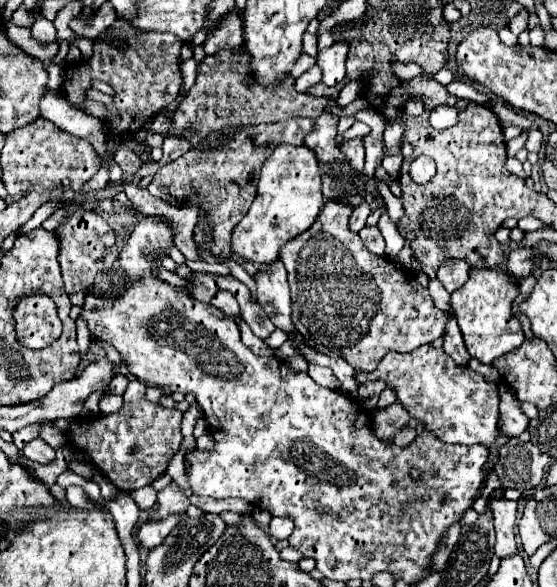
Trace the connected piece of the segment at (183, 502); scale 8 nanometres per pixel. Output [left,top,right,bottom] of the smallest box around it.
[150,482,190,522]

